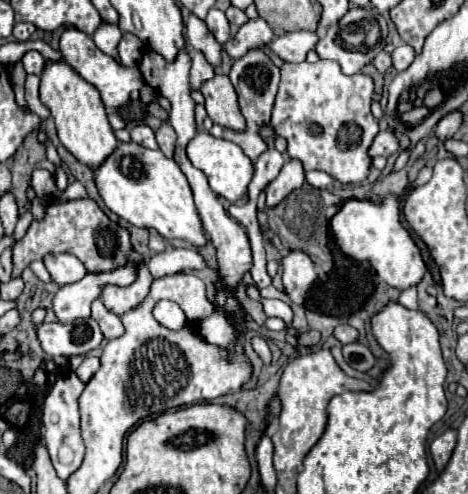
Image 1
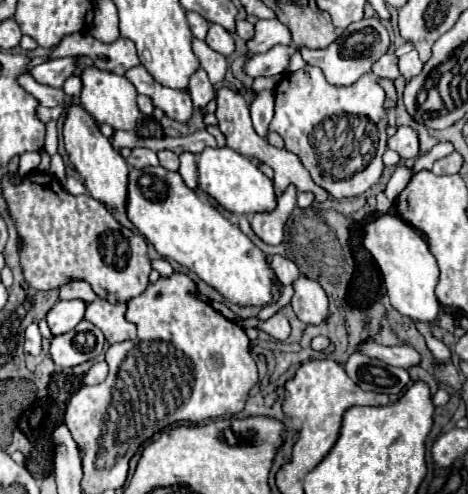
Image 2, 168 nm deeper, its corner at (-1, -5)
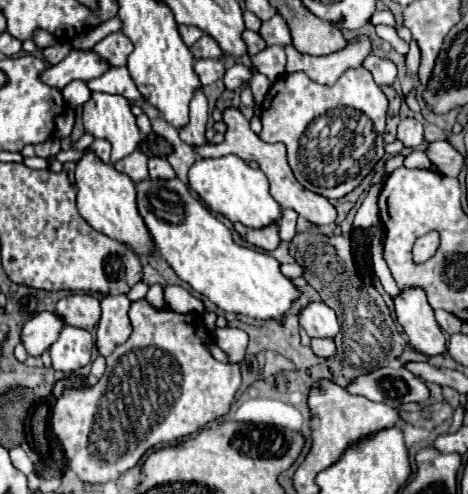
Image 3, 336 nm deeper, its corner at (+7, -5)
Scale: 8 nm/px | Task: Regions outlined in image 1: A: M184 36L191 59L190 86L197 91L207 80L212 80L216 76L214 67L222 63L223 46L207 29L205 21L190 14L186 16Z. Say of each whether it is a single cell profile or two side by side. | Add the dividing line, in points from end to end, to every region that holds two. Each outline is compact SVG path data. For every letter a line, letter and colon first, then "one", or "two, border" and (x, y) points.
A: two, border (189, 49), (193, 48), (200, 51), (213, 67)

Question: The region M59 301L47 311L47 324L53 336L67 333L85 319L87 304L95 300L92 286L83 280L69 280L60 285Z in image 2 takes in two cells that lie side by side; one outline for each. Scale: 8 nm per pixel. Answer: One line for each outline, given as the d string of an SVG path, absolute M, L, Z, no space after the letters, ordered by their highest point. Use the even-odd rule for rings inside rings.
M69 280L60 285L59 300L82 300L85 304L91 304L95 300L96 293L92 286L83 280Z
M59 300L47 311L47 324L53 336L67 333L85 319L87 304L82 300Z

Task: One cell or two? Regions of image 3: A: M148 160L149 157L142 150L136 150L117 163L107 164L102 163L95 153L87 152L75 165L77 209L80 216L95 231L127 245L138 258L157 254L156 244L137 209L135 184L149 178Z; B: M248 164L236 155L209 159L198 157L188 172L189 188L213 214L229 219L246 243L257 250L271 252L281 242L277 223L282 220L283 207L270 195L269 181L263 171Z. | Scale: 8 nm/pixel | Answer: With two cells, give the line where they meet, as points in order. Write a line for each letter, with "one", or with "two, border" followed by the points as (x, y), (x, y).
A: two, border (113, 164), (117, 170), (123, 172), (134, 184)
B: two, border (234, 224), (239, 222), (249, 228), (261, 228), (273, 223), (276, 224)

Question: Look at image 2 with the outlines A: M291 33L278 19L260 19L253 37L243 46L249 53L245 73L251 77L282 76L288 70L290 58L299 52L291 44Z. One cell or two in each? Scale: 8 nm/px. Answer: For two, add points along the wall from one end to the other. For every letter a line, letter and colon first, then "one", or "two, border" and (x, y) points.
A: two, border (291, 44), (274, 44), (263, 52), (249, 56)

